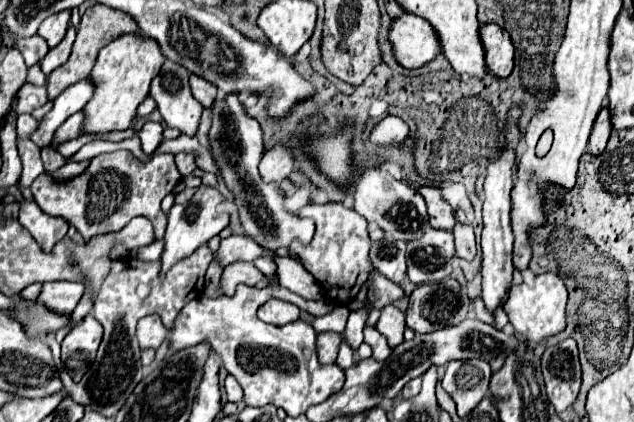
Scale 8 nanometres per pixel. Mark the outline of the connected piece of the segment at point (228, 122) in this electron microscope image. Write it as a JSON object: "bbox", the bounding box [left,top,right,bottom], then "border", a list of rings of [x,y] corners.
{"bbox":[207,94,315,250],"border":[[[227,94],[225,98],[217,98],[217,102],[211,106],[211,128],[207,138],[219,174],[227,184],[227,188],[231,190],[231,194],[235,196],[239,220],[245,234],[269,250],[275,250],[275,244],[289,246],[295,240],[307,246],[313,238],[315,224],[309,218],[301,218],[285,210],[285,194],[279,188],[279,184],[265,182],[261,178],[257,166],[265,154],[263,130],[261,124],[247,114],[237,94]]]}

